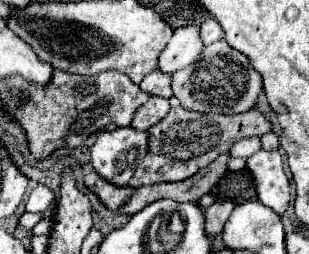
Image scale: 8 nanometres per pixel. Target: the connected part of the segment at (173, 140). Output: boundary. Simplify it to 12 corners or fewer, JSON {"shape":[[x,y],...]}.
{"shape":[[256,110],[170,112],[150,128],[130,188],[182,182],[230,144],[270,132]]}

